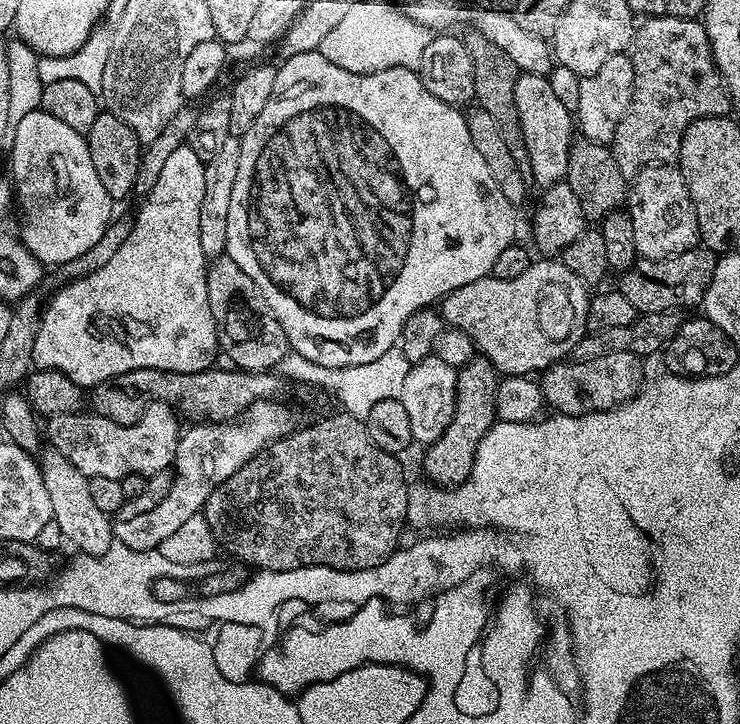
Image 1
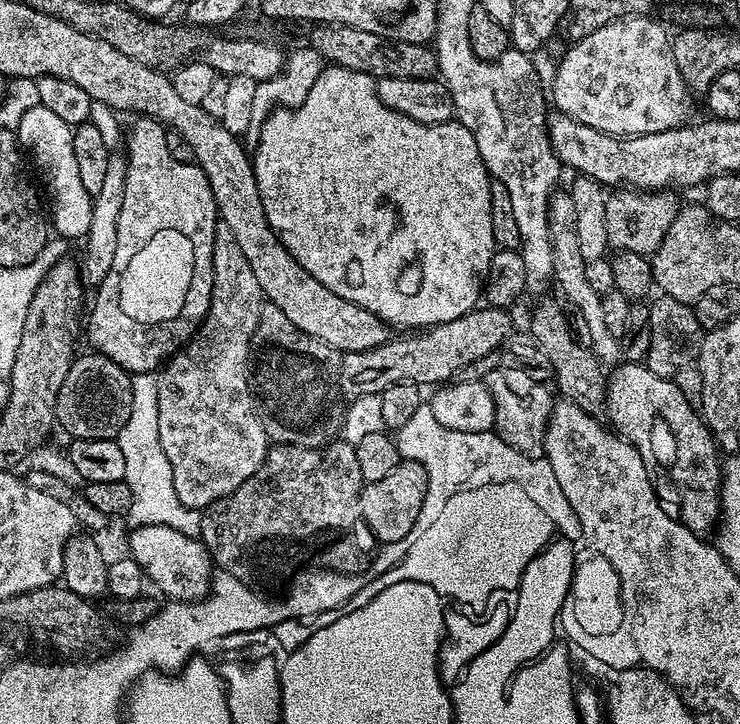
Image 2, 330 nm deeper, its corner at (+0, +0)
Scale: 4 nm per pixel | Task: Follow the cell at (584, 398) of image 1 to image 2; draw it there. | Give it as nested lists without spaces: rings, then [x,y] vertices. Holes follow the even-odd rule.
[[[621,363],[611,369],[606,380],[606,395],[604,398],[607,423],[629,444],[636,445],[641,453],[646,454],[649,461],[657,460],[668,471],[676,492],[680,495],[680,512],[678,519],[697,538],[707,537],[707,532],[717,527],[720,519],[720,481],[722,479],[722,453],[712,431],[704,423],[704,417],[694,407],[693,401],[688,400],[674,386],[674,382],[666,382],[650,370],[647,363]]]

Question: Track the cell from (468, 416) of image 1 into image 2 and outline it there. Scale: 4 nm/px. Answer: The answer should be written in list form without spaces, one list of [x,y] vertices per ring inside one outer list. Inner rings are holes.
[[[404,460],[394,470],[390,470],[386,478],[381,478],[373,484],[365,484],[360,489],[362,518],[381,545],[400,544],[408,540],[412,529],[417,527],[425,511],[427,486],[428,476],[424,473],[424,468],[414,460]]]

